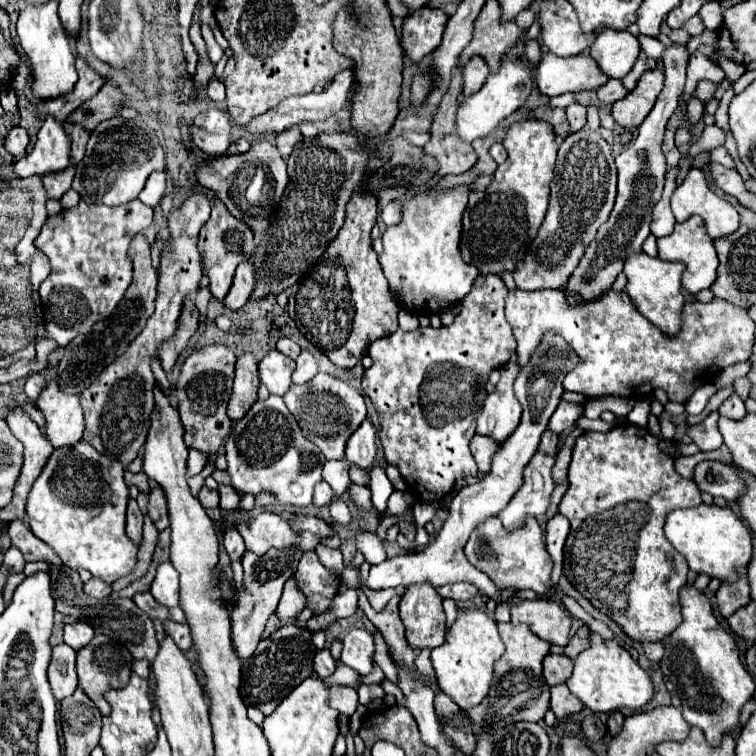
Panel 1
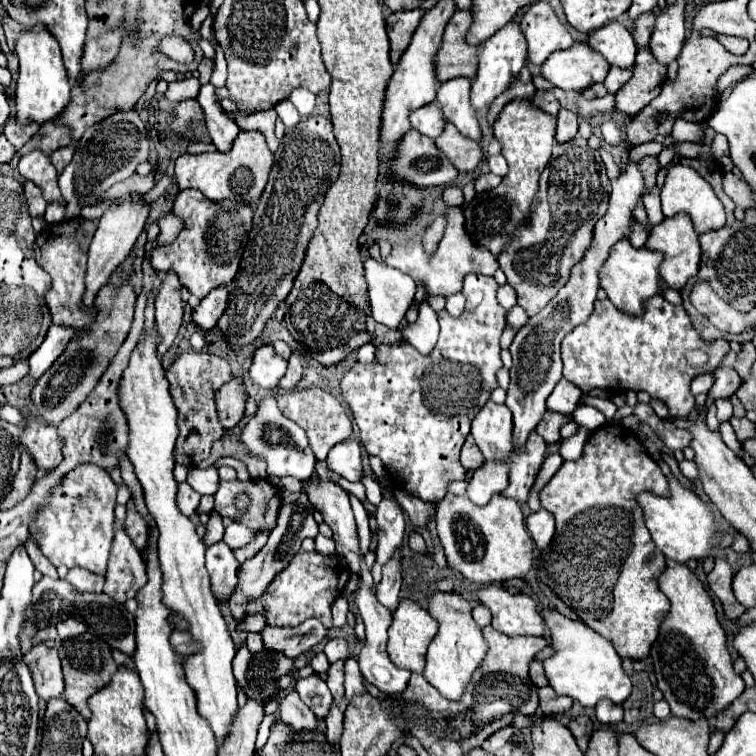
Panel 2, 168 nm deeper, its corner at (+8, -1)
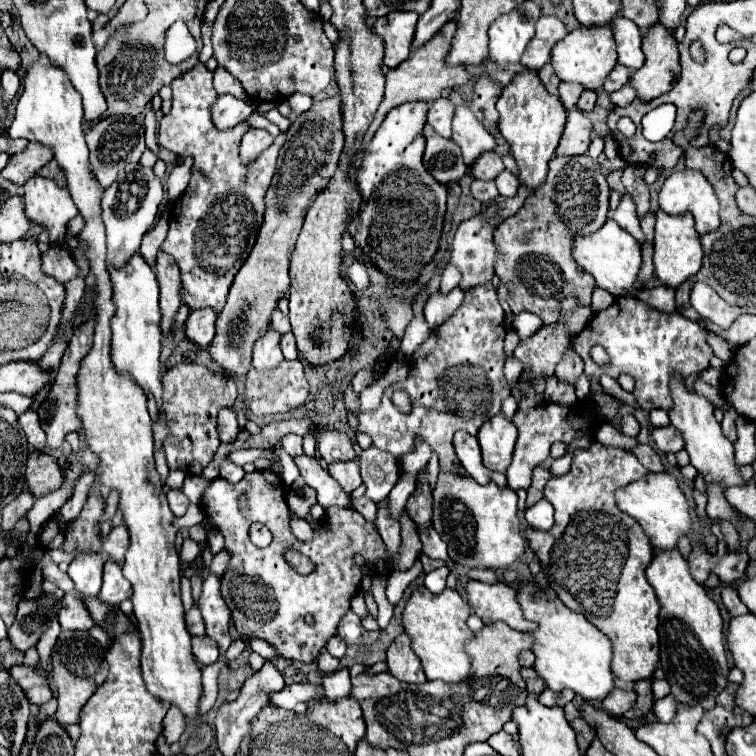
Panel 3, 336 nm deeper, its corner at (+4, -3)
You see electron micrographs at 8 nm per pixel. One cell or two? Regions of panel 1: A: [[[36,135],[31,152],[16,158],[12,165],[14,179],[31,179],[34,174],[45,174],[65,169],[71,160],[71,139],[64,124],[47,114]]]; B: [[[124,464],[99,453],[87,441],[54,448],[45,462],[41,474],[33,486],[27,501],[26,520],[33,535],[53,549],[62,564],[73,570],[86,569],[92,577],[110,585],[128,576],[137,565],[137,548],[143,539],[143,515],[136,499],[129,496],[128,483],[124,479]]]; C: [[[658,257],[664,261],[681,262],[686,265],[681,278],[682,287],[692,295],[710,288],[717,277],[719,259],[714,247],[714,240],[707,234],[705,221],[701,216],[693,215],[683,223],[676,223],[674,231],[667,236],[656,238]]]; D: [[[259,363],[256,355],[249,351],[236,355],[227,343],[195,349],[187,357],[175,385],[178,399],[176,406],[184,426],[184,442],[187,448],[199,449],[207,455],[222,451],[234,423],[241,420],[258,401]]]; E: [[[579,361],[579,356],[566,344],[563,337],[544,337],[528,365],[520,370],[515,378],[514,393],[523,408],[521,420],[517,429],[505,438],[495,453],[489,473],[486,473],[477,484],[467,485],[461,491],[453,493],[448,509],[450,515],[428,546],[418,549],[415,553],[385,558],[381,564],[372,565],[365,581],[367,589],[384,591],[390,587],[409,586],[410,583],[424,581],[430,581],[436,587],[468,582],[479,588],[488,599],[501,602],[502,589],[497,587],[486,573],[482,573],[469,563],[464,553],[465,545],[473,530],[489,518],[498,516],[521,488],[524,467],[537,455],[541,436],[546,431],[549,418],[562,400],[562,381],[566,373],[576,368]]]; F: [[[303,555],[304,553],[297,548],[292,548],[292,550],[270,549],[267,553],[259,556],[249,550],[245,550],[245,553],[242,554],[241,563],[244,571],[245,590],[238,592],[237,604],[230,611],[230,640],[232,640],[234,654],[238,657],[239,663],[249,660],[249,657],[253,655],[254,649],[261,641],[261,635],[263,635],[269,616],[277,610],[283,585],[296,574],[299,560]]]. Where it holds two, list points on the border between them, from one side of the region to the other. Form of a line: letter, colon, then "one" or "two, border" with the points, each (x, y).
A: one
B: two, border (130, 498), (125, 508), (125, 529), (127, 535), (137, 546)
C: one
D: two, border (237, 355), (234, 362), (231, 392), (225, 407), (225, 412), (233, 424)
E: one
F: one

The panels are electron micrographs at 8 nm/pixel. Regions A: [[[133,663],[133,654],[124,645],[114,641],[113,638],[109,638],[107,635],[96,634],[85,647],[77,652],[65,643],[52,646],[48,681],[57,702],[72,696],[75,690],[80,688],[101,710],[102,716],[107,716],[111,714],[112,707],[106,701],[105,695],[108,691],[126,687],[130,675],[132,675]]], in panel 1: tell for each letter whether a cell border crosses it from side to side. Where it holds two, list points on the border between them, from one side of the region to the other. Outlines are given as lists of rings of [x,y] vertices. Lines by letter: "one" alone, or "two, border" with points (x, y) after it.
A: two, border (76, 652), (75, 667), (78, 687)

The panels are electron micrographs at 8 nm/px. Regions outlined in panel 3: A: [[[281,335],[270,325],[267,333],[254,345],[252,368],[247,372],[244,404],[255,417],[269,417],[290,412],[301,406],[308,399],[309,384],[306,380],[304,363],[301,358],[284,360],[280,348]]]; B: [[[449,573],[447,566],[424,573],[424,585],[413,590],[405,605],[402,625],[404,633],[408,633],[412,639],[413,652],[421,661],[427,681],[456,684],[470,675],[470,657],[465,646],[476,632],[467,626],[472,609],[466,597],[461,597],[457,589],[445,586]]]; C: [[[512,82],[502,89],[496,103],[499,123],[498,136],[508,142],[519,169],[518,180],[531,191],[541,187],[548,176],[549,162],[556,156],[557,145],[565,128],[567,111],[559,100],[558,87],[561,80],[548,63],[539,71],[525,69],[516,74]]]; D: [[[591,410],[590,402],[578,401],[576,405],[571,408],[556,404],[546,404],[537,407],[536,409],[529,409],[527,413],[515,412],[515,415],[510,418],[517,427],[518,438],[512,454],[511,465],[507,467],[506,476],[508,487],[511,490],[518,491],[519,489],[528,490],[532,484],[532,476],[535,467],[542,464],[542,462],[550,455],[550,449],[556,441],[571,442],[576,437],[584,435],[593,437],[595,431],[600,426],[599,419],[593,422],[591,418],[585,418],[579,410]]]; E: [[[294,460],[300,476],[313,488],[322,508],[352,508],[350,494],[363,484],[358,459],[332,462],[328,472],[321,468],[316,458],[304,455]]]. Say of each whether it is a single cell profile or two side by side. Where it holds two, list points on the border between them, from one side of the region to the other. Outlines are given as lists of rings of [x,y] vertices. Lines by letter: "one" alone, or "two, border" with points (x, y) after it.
A: two, border (283, 360), (271, 372), (263, 372), (252, 367)
B: two, border (423, 585), (433, 593), (446, 589)
C: two, border (538, 71), (537, 75), (542, 85), (553, 95), (557, 95)
D: one
E: two, border (327, 473), (338, 484), (349, 494)

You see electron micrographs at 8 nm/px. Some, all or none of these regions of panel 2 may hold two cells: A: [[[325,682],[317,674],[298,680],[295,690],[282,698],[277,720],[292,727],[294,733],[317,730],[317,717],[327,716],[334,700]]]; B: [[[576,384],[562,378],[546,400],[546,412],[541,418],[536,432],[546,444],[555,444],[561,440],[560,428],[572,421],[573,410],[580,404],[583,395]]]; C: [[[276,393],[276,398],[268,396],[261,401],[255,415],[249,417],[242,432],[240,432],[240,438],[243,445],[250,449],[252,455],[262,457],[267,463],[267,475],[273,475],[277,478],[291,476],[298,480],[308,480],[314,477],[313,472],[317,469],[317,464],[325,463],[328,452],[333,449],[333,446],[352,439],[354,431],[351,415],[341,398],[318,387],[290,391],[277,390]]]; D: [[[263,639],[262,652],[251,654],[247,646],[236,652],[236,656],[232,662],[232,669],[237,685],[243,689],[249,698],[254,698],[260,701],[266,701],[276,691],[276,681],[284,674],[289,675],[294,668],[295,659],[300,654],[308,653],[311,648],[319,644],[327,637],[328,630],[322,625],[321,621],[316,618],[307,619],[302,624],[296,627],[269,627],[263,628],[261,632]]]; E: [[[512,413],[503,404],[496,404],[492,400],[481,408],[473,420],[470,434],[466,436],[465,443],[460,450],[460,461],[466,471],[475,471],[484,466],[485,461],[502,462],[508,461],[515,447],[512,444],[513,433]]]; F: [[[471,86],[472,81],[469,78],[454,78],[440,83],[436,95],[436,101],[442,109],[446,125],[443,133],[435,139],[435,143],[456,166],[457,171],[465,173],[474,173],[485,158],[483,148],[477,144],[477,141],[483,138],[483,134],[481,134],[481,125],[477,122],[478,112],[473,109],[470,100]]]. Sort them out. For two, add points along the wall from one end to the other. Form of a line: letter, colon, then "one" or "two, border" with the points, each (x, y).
A: two, border (294, 691), (306, 704), (316, 717)
B: two, border (546, 409), (560, 411), (570, 416)
C: two, border (276, 398), (278, 408), (304, 432), (312, 454), (318, 463)
D: two, border (264, 649), (271, 652), (280, 652), (294, 660)
E: two, border (470, 432), (476, 446), (486, 460)
F: two, border (446, 123), (450, 122), (466, 137), (476, 141)

